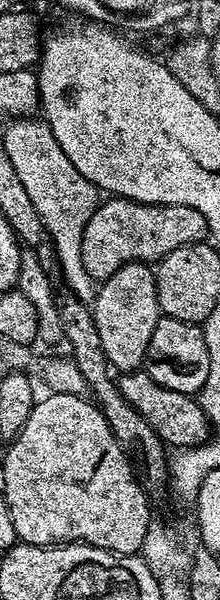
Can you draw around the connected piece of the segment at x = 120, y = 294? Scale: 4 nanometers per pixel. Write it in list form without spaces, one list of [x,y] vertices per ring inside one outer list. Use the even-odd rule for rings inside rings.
[[[141,263],[121,266],[121,270],[98,285],[94,300],[95,325],[108,365],[119,374],[142,369],[147,359],[149,338],[153,338],[153,330],[161,319],[154,271]]]

